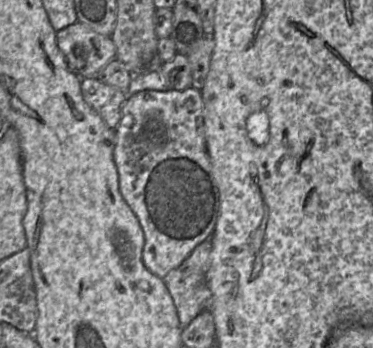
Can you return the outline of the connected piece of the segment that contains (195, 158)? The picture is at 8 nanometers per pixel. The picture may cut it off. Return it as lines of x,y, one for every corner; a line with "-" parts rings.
191,87
182,91
143,90
128,95
122,107
120,123
115,131
116,145
113,156
118,171
119,190
138,219
144,234
144,246
142,251
143,263
151,273
163,279
171,270
180,266
199,244
211,238
219,216
220,192
213,176
212,165
206,146
204,102
201,91

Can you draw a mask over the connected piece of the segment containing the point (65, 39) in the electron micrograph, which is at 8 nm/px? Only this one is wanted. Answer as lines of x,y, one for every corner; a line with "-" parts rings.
76,22
57,32
57,45
68,68
80,78
96,78
114,59
117,51
111,37

